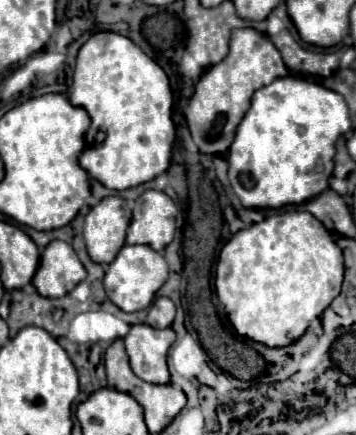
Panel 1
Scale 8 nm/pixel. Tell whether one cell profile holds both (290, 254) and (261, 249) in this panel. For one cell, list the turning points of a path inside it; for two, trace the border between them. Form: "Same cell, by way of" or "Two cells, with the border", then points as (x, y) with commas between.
Same cell, by way of (276, 253)

